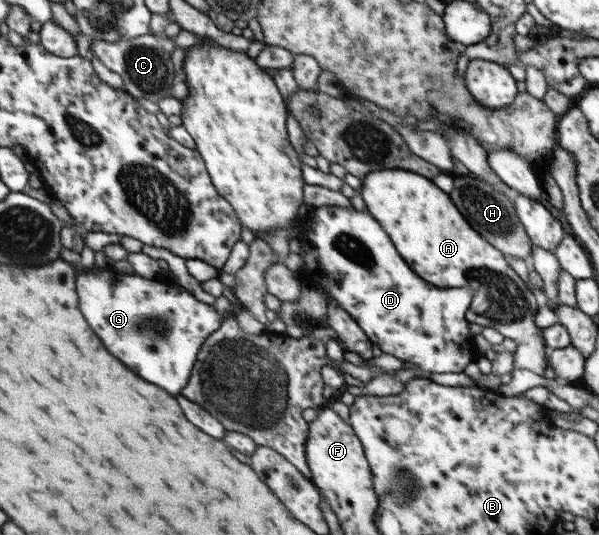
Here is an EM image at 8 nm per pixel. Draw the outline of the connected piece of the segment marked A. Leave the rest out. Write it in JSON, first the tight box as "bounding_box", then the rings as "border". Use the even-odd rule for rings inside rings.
{"bounding_box":[358,169,548,377],"border":[[[392,169],[369,172],[366,177],[362,177],[362,186],[358,193],[362,195],[368,212],[376,219],[380,218],[380,226],[384,226],[384,230],[392,234],[392,242],[396,242],[398,254],[420,278],[440,288],[470,288],[472,302],[467,312],[468,322],[483,327],[497,327],[500,334],[505,338],[512,338],[518,346],[514,352],[514,369],[524,368],[544,377],[548,348],[545,346],[542,330],[534,324],[534,318],[539,313],[534,294],[522,278],[516,276],[514,270],[504,262],[504,254],[464,220],[464,216],[458,212],[446,192],[442,192],[424,176],[408,170]]]}

